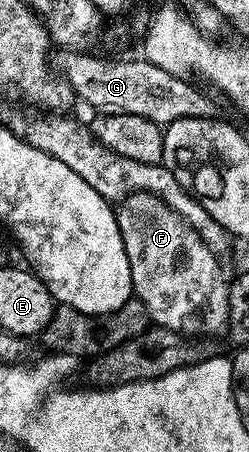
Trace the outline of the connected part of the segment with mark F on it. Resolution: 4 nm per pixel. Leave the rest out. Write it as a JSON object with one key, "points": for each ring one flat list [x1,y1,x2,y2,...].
{"points":[[132,193,119,202,114,209,116,222,118,223,118,231,122,233,122,243,126,247,126,259,130,259,130,275,132,276,132,292,135,300,140,301,146,307,148,312,149,322,153,326,162,329,173,329,175,333,184,334,188,339,200,339,196,337,212,337,215,333,223,334,228,328,228,290,229,282,224,282,224,277,220,274,220,265,217,254,213,253,212,249,203,239,200,234,182,219,182,215,178,215,165,201,153,195,153,193]]}

